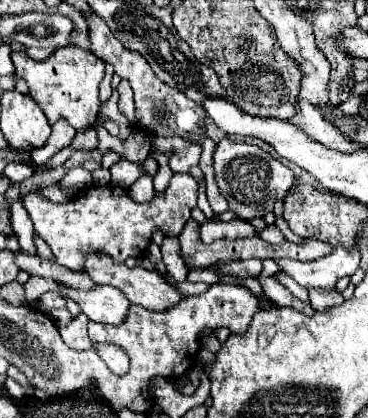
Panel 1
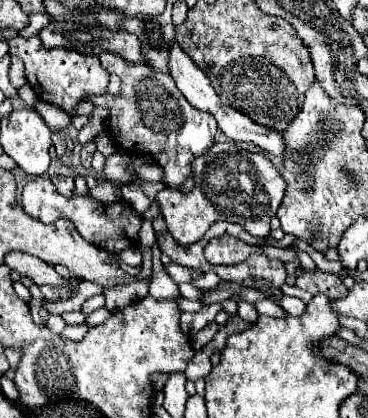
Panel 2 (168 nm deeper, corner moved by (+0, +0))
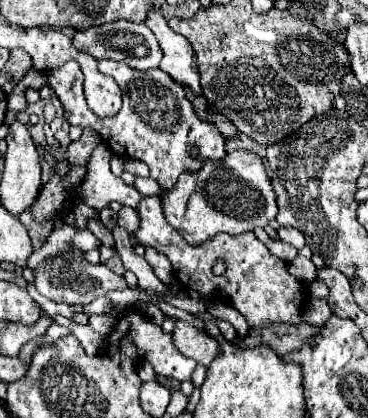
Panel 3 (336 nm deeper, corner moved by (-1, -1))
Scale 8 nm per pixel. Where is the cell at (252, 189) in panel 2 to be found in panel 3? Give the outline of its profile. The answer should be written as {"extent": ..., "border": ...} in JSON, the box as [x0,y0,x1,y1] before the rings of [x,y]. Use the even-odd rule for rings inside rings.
{"extent":[163,152,277,244],"border":[[[231,152],[225,156],[223,162],[209,160],[207,166],[201,168],[199,176],[181,176],[179,184],[169,190],[163,196],[163,210],[167,222],[189,242],[189,244],[201,244],[209,240],[211,236],[225,232],[225,234],[243,234],[257,226],[267,226],[277,216],[277,204],[275,204],[275,192],[271,188],[271,180],[265,172],[265,166],[261,158],[253,152]]]}

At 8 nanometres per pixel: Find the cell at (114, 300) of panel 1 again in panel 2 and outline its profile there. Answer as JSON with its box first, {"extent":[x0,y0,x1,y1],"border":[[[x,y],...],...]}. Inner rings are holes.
{"extent":[4,251,80,295],"border":[[[12,251],[10,255],[6,255],[4,263],[10,265],[10,267],[12,267],[14,271],[18,271],[20,275],[30,277],[38,287],[42,287],[42,285],[50,285],[50,287],[68,287],[68,289],[72,291],[72,295],[78,293],[80,281],[60,277],[52,265],[44,263],[42,259],[38,259],[38,257],[34,257],[34,255],[26,255],[26,253]]]}

